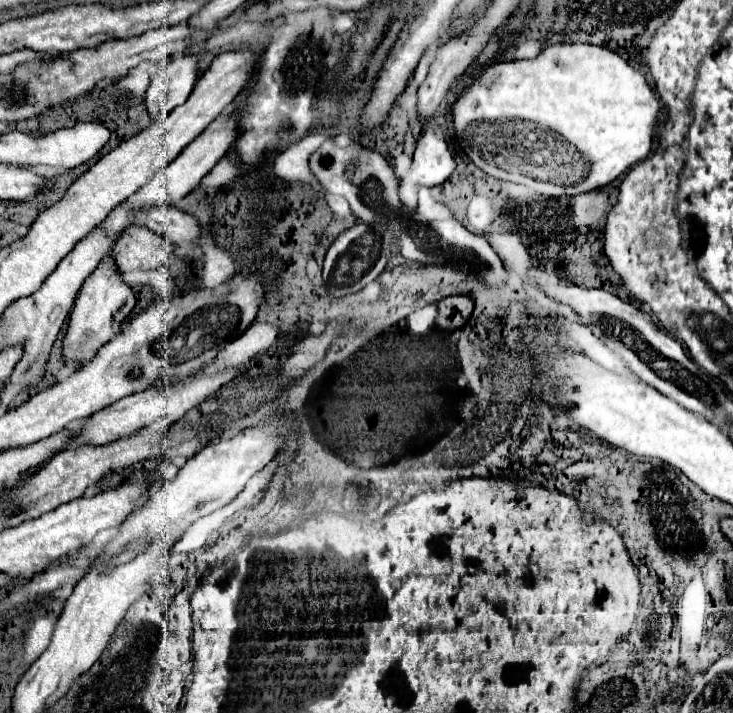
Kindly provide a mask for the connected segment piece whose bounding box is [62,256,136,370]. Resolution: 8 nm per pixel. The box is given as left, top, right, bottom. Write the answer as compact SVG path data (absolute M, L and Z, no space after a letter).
M106 256L98 268L90 274L90 278L86 280L74 308L68 320L68 330L66 336L62 340L62 356L68 362L76 364L76 370L82 368L82 364L88 364L94 354L108 344L118 332L120 332L120 322L128 318L130 310L136 304L136 298L132 294L132 290L118 278L118 268L114 264L114 260L110 256Z

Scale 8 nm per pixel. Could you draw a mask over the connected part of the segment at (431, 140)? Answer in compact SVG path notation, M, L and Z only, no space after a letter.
M426 124L424 136L418 140L412 170L406 178L400 180L400 198L406 210L416 208L416 194L422 186L438 186L448 180L456 164L448 150L444 136L432 126Z

